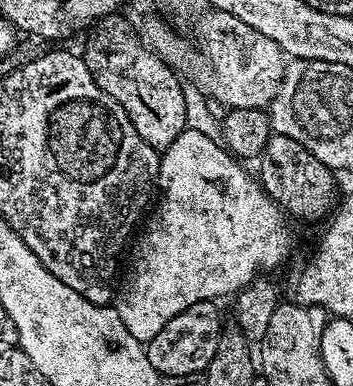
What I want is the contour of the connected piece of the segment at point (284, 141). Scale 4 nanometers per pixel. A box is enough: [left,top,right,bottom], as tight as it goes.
[256,133,335,222]

